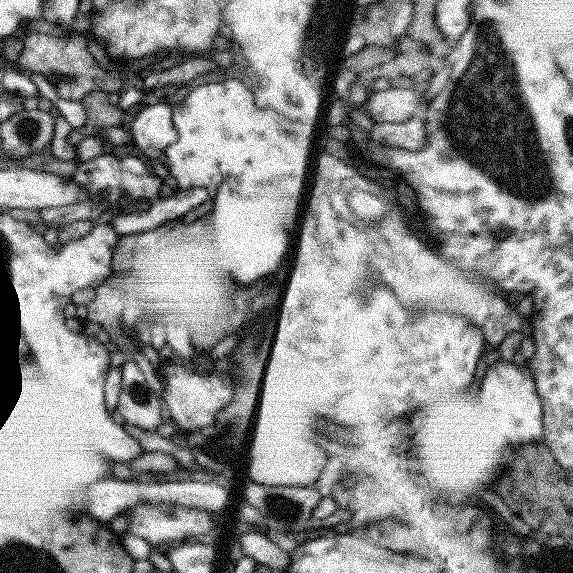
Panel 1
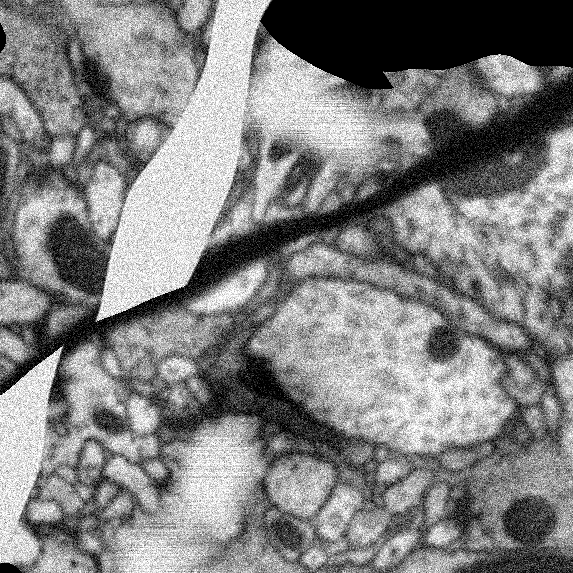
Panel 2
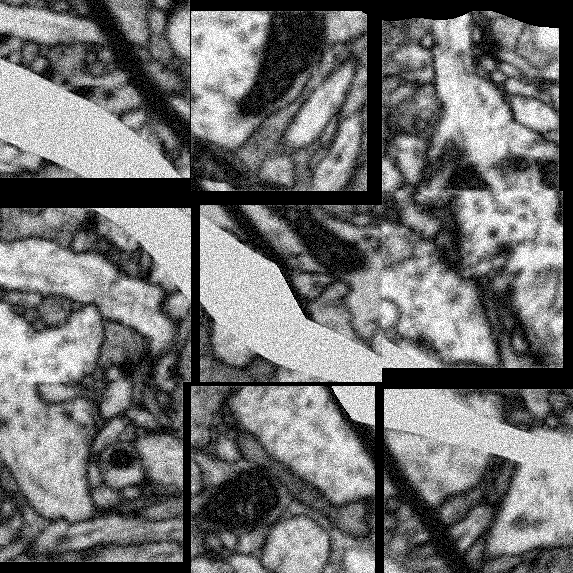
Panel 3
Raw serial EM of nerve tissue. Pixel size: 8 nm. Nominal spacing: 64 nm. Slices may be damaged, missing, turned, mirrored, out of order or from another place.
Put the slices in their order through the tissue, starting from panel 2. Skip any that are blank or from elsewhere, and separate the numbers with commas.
2, 1, 3

